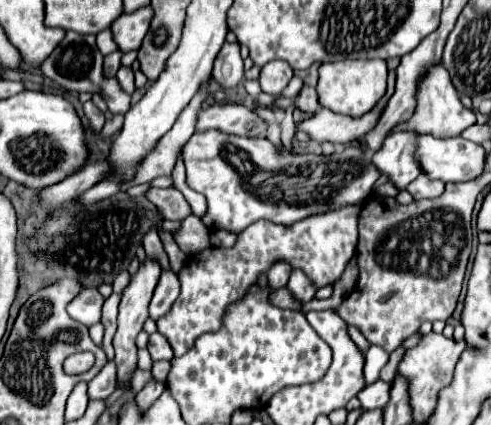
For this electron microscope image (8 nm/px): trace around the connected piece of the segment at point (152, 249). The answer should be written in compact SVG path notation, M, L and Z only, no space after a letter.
M149 230L149 234L143 236L143 248L149 256L157 256L157 260L161 262L161 268L169 268L169 260L167 260L167 254L163 250L163 244L159 240L159 234L157 230Z

